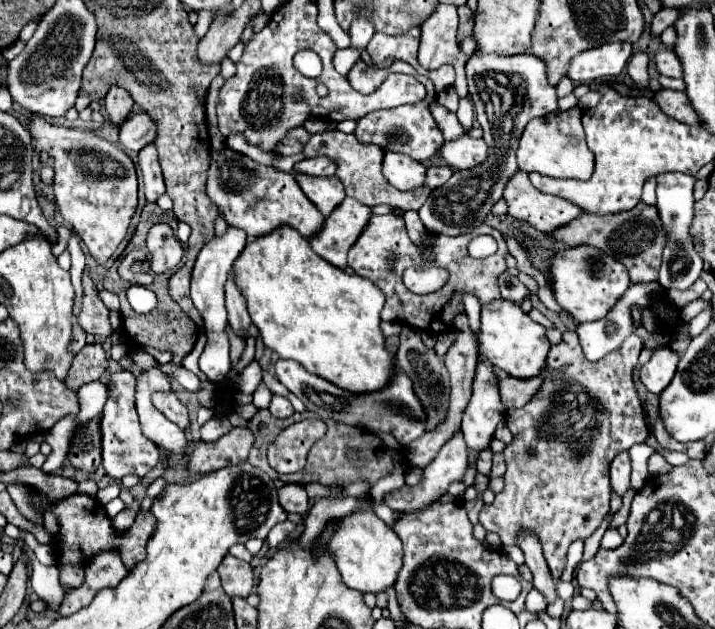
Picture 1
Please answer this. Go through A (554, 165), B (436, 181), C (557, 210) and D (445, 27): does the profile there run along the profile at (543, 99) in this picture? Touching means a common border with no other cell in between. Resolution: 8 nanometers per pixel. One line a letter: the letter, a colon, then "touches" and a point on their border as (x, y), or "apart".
A: touches (522, 133)
B: touches (444, 183)
C: touches (507, 182)
D: touches (465, 76)

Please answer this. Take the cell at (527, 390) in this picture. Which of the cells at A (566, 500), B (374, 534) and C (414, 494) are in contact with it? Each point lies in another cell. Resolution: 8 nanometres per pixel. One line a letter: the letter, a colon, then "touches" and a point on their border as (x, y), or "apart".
A: touches (531, 398)
B: apart
C: apart

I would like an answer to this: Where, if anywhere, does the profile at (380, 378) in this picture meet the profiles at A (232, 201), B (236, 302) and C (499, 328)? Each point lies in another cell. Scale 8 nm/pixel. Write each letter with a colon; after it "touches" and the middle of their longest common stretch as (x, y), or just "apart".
A: touches (279, 228)
B: touches (243, 295)
C: apart

